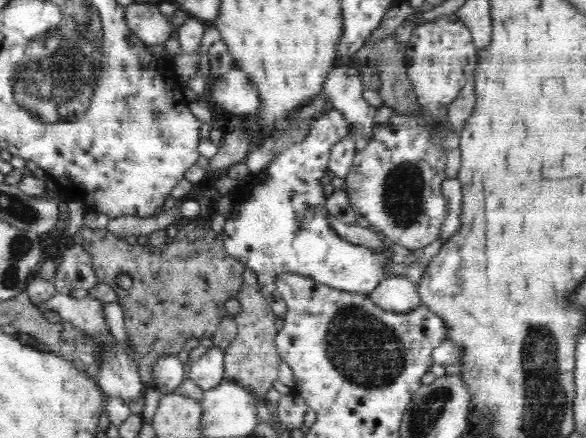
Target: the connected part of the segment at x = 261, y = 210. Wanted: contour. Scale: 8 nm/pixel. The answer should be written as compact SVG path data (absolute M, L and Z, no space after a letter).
M335 109L314 119L304 140L291 144L289 148L285 148L273 158L274 160L266 166L264 171L268 178L264 182L250 186L249 195L239 199L241 201L239 213L225 220L224 248L238 262L250 267L256 273L259 291L272 308L276 319L282 314L282 303L276 280L284 272L310 277L332 289L360 294L371 293L386 278L396 276L392 274L392 266L396 266L396 262L393 262L390 256L378 254L375 250L370 250L359 243L344 240L336 234L332 225L326 220L327 197L324 195L323 184L320 180L329 171L329 157L332 148L344 137L350 136L350 128L351 123L346 121L346 115Z

